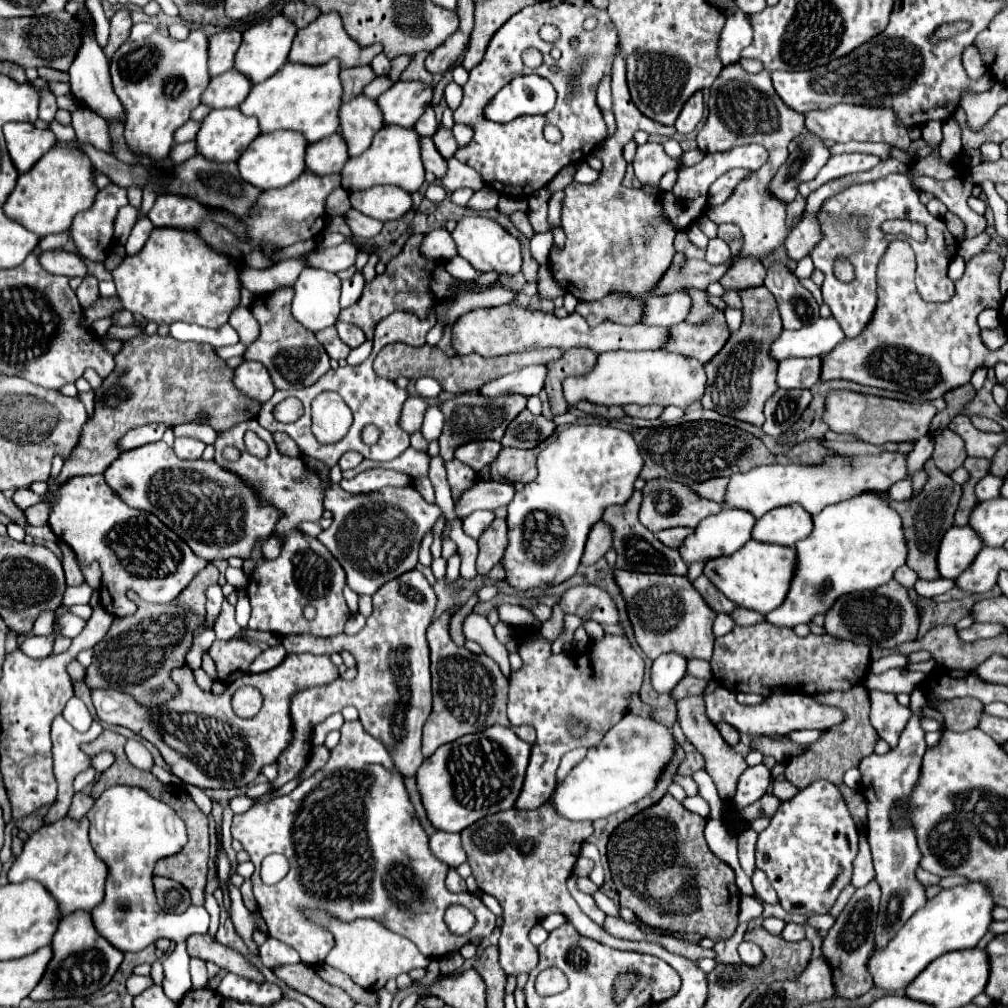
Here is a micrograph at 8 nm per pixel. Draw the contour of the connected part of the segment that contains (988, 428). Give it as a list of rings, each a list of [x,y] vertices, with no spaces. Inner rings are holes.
[[[971,417],[973,425],[979,429],[979,431],[985,431],[985,433],[999,433],[1003,431],[1003,427],[991,419],[985,419],[985,417]]]

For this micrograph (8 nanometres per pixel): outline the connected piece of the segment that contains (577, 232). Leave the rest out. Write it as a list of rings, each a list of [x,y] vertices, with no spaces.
[[[619,45],[613,59],[611,95],[617,131],[613,137],[605,139],[601,145],[597,145],[597,149],[593,149],[603,164],[601,175],[589,185],[571,183],[571,191],[567,191],[561,215],[567,241],[563,247],[553,245],[549,255],[549,271],[553,273],[555,281],[565,293],[571,293],[579,301],[597,301],[609,293],[645,299],[649,289],[661,281],[675,255],[675,231],[665,223],[651,227],[653,217],[657,217],[661,209],[659,199],[639,189],[627,189],[621,181],[625,175],[623,147],[633,139],[635,131],[643,130],[649,135],[665,137],[673,137],[677,131],[675,127],[651,121],[633,105],[625,81],[625,59]]]

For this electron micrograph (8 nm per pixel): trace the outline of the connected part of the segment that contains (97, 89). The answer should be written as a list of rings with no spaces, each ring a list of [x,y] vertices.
[[[81,9],[73,15],[77,21],[81,21],[83,31],[81,31],[81,49],[77,51],[77,57],[73,59],[73,65],[69,67],[69,83],[71,83],[71,93],[85,103],[87,109],[95,111],[99,117],[103,119],[125,119],[123,115],[123,105],[117,99],[117,95],[113,93],[111,87],[111,75],[109,75],[109,61],[103,55],[99,43],[97,43],[97,35],[95,35],[95,21],[91,17],[91,13],[87,9]]]

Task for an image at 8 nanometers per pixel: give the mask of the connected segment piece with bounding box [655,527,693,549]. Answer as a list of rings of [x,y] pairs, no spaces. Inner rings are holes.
[[[673,527],[673,529],[665,529],[665,531],[661,531],[661,533],[655,533],[655,537],[663,543],[663,545],[667,545],[667,547],[673,547],[673,549],[677,549],[681,543],[683,543],[683,539],[691,533],[693,529],[685,529],[685,527]]]

